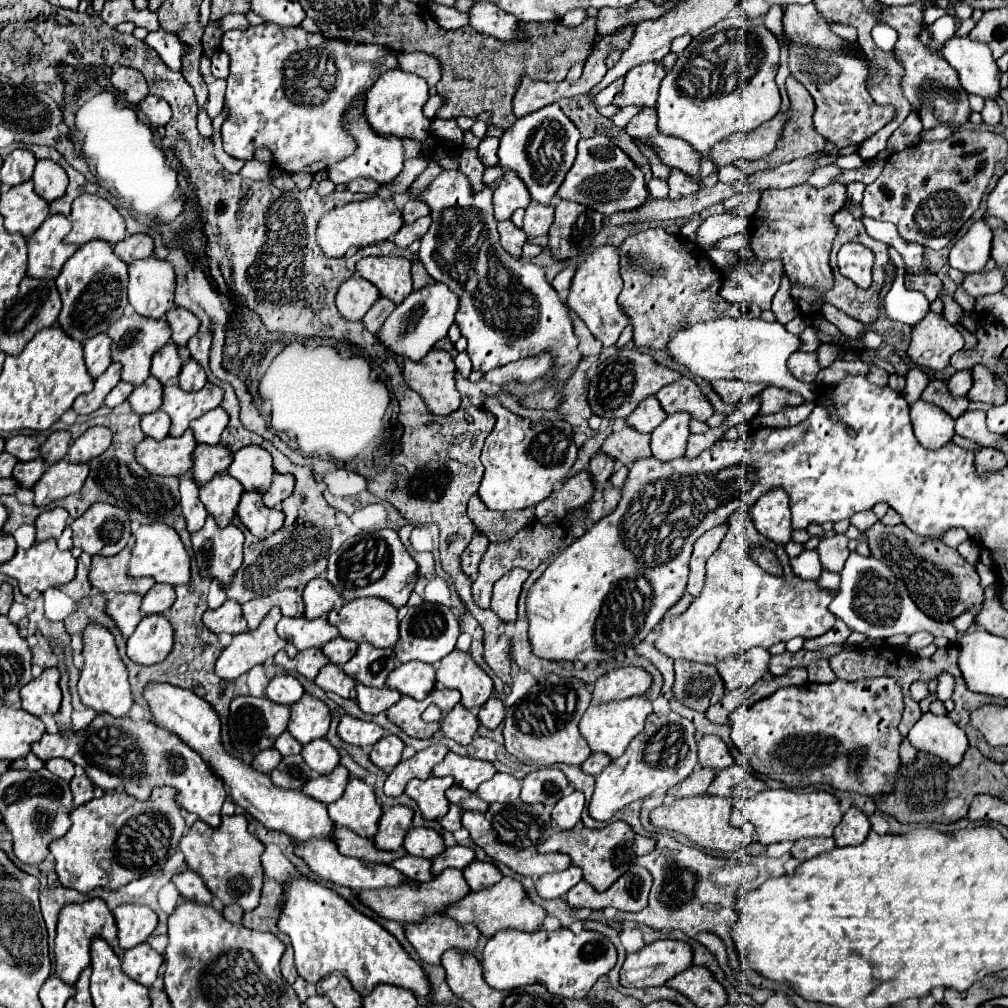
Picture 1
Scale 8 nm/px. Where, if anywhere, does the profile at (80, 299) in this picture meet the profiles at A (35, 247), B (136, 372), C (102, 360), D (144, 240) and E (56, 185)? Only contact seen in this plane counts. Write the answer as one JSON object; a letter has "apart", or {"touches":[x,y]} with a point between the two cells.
{"A":{"touches":[66,261]},"B":{"touches":[113,323]},"C":{"touches":[94,335]},"D":{"touches":[118,255]},"E":"apart"}

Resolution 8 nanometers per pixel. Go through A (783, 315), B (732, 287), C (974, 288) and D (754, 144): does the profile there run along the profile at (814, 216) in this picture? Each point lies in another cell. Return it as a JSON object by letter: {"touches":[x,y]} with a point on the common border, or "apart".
{"A":{"touches":[787,277]},"B":{"touches":[771,259]},"C":"apart","D":"apart"}

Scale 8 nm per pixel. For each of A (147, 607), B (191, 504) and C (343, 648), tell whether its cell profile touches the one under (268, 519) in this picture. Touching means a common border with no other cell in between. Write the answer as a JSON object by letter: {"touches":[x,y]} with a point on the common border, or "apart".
{"A":"apart","B":"apart","C":"apart"}

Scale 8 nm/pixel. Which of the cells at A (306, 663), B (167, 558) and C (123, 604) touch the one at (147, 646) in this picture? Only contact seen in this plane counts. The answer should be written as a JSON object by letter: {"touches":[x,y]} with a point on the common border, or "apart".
{"A":"apart","B":"apart","C":{"touches":[136,627]}}

